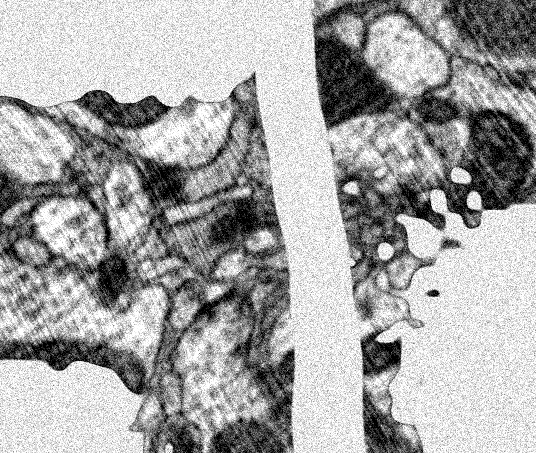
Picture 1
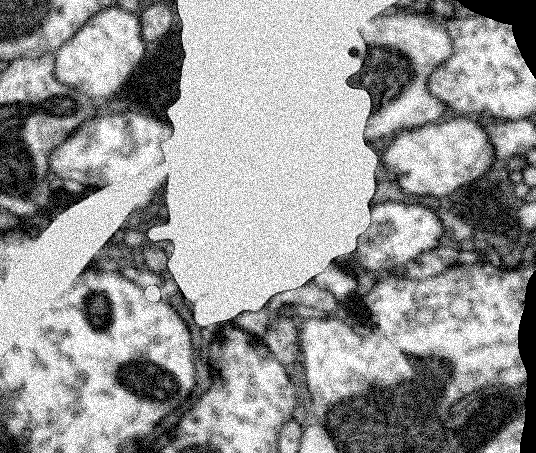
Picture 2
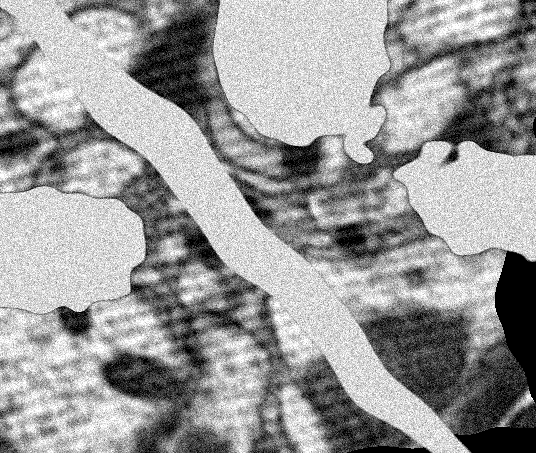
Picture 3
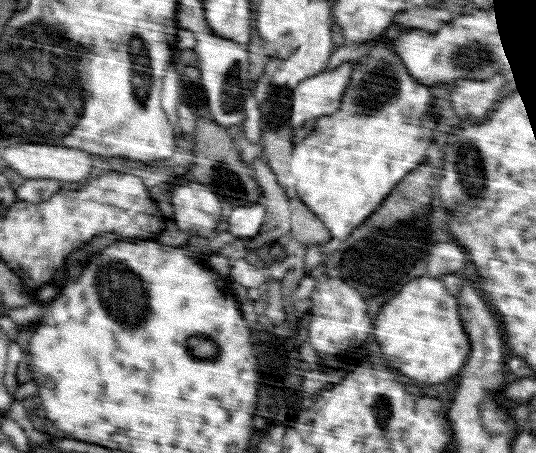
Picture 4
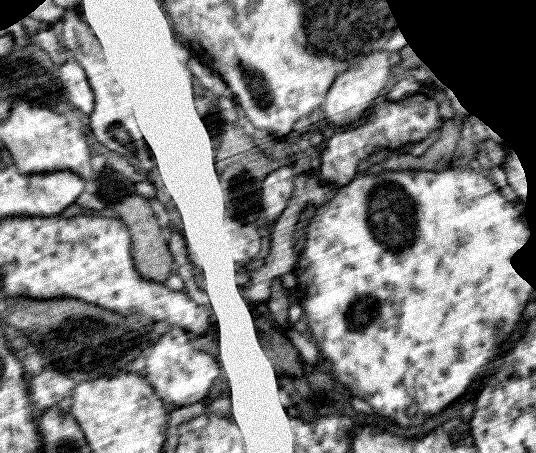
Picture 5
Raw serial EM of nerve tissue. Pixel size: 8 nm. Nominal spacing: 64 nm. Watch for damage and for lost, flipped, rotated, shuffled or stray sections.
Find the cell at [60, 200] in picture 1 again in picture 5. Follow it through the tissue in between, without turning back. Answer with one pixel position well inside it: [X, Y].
[74, 84]

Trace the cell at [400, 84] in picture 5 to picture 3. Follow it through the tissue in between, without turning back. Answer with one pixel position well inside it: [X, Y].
[271, 412]

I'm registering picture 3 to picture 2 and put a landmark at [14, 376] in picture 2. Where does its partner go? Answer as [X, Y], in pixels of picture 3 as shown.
[1, 393]

